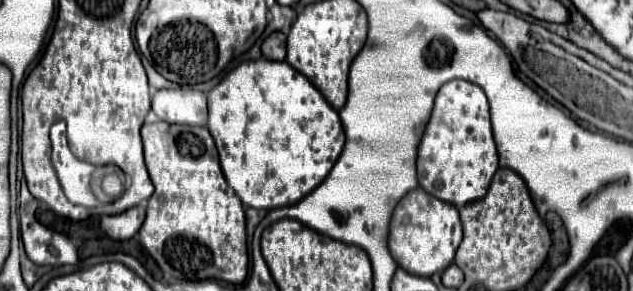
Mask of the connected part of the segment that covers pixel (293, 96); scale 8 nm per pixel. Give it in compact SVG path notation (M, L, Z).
M264 57L240 63L208 93L208 129L216 141L228 185L246 207L254 209L298 203L324 181L344 147L340 117L322 93L286 61L266 61Z

